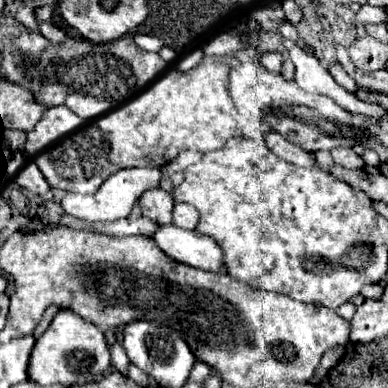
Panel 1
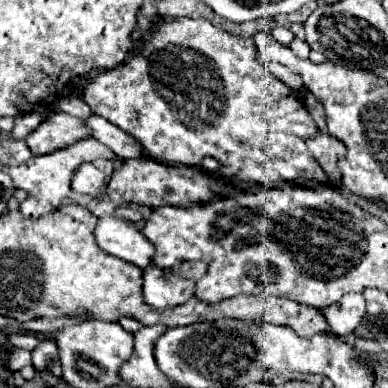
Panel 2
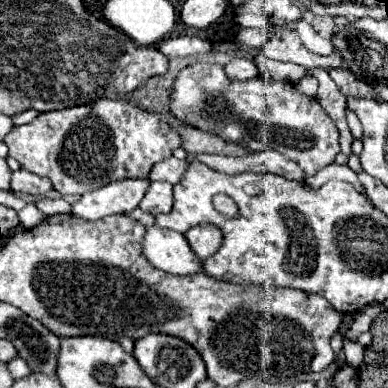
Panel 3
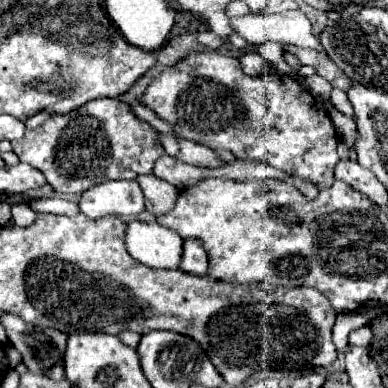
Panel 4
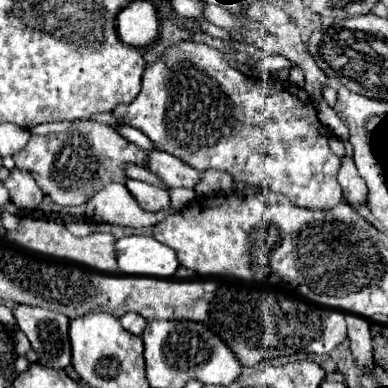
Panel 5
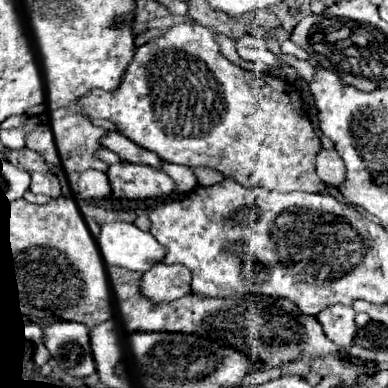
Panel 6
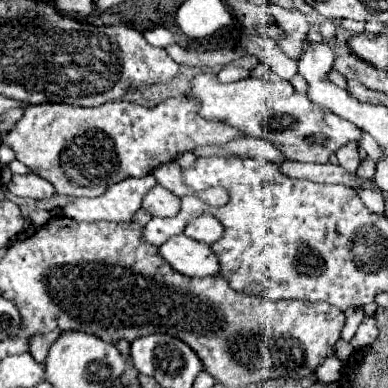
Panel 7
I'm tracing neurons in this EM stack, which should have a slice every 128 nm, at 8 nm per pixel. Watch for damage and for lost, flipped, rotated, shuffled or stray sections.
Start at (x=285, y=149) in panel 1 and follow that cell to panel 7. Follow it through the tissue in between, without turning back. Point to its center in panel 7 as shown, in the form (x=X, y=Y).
(x=256, y=148)

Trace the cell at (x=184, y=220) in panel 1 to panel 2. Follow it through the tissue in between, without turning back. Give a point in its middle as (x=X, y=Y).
(x=164, y=288)

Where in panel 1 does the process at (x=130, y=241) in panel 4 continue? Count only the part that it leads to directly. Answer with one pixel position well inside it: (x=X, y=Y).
(x=200, y=251)

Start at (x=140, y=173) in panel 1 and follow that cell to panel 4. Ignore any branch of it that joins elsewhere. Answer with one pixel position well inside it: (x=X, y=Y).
(x=116, y=198)

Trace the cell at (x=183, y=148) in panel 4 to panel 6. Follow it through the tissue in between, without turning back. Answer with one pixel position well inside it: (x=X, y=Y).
(x=129, y=152)

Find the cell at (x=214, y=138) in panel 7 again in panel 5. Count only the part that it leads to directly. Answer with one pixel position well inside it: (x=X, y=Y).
(x=70, y=178)

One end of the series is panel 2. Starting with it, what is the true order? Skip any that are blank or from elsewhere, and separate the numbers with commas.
2, 6, 5, 4, 3, 7, 1

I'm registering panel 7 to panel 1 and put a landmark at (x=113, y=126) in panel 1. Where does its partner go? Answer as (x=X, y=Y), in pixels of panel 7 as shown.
(x=121, y=138)

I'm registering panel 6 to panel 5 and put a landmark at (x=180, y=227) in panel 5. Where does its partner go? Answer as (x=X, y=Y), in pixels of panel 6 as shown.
(x=173, y=213)

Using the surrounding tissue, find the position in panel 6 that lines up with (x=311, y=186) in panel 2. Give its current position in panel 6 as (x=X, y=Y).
(x=299, y=189)

